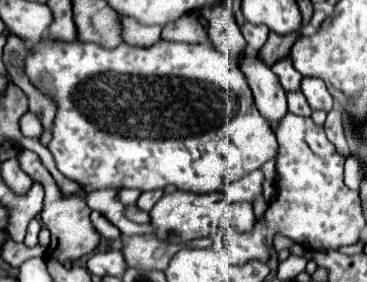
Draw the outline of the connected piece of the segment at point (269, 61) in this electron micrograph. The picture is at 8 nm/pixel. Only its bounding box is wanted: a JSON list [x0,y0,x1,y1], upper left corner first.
[258,32,292,66]

